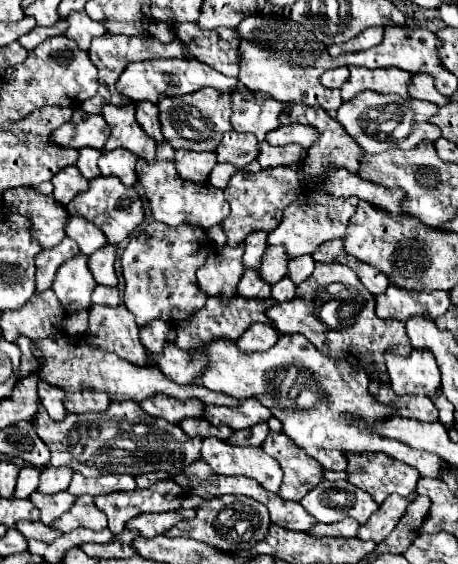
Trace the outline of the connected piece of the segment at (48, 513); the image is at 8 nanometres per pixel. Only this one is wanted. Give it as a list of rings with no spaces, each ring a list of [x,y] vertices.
[[[35,490],[35,492],[29,496],[29,500],[39,508],[39,512],[41,512],[39,520],[41,520],[43,524],[51,524],[51,522],[57,520],[63,512],[67,512],[69,506],[73,506],[75,496],[69,494],[67,490],[55,492],[55,494],[41,494],[41,492]]]

